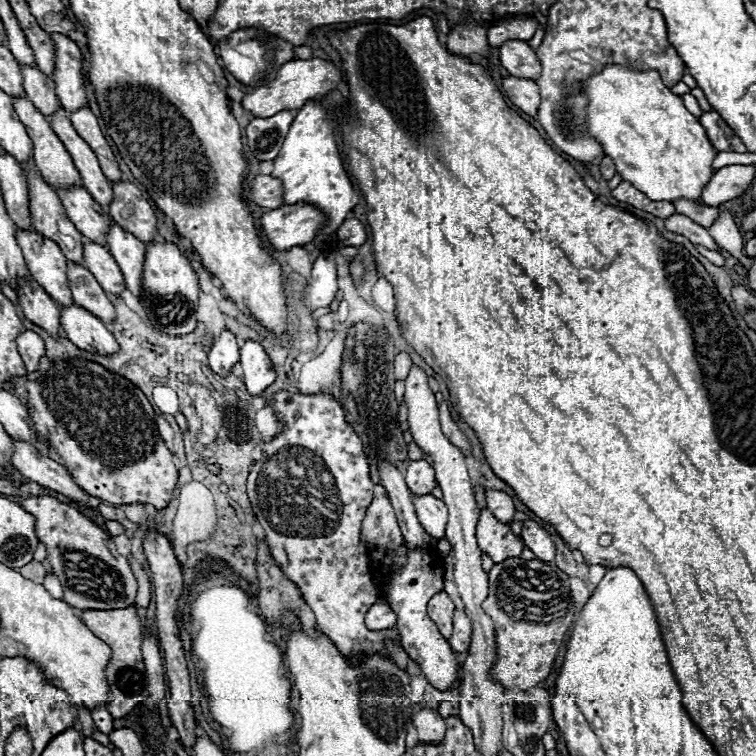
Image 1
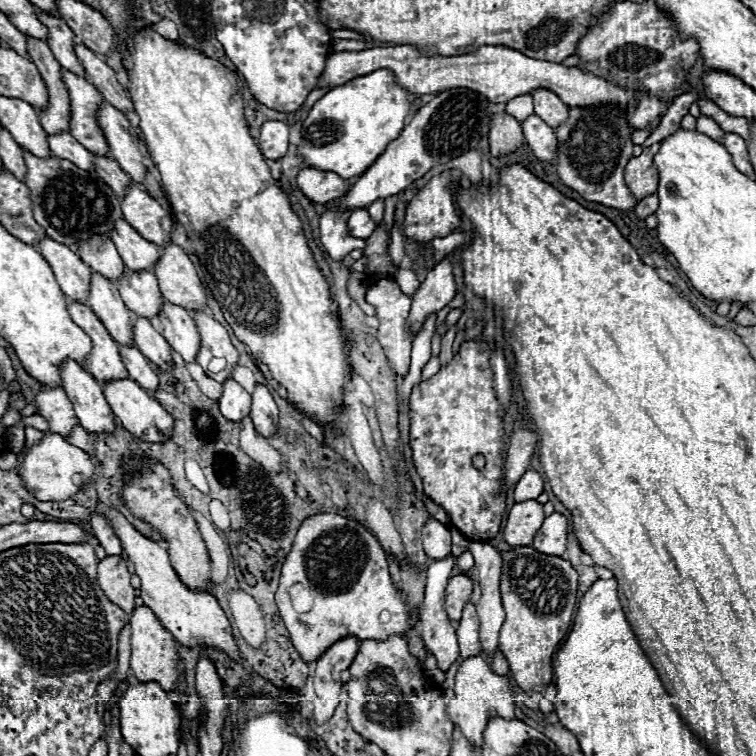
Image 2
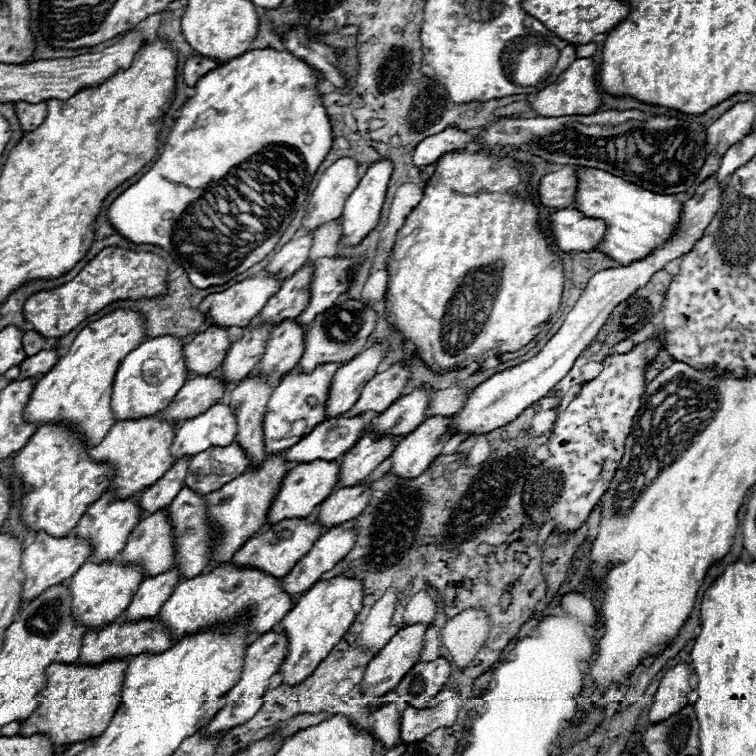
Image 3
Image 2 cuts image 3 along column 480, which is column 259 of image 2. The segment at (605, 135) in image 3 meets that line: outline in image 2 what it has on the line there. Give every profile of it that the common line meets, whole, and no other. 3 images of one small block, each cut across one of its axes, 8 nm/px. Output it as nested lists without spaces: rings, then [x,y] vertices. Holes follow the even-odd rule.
[[[278,120],[264,122],[258,138],[262,154],[270,160],[282,158],[288,150],[288,136],[290,136],[290,124]]]

